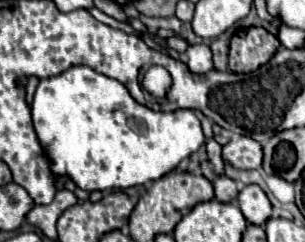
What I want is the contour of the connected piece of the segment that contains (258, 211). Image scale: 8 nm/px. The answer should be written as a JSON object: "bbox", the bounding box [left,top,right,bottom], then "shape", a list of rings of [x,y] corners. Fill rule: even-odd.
{"bbox":[238,184,272,226],"shape":[[[256,184],[244,186],[240,190],[238,204],[240,204],[240,210],[242,210],[244,218],[250,224],[264,226],[268,222],[268,218],[272,216],[272,204],[270,204],[270,200],[264,194],[264,190],[260,186],[256,186]]]}

